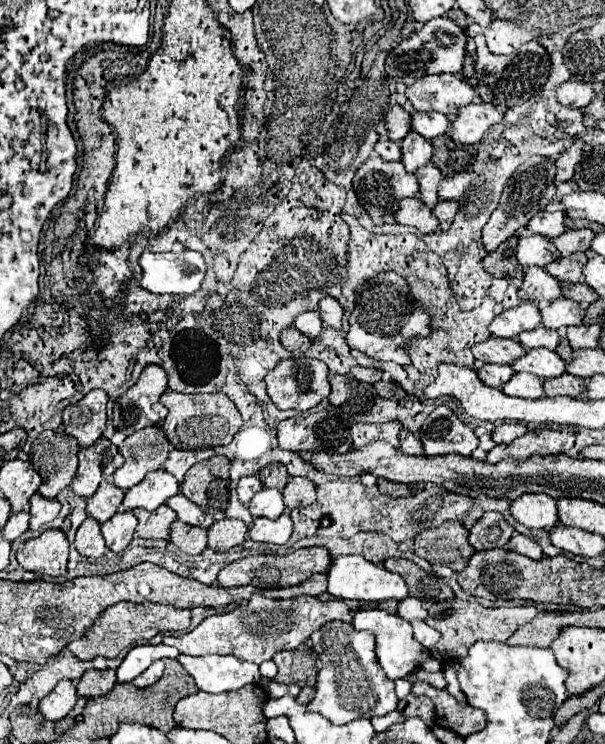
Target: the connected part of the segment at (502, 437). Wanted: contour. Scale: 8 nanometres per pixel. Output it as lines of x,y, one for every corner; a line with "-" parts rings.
500,423
494,431
492,431
492,439
494,443
512,443
516,437
524,435
528,429
520,423

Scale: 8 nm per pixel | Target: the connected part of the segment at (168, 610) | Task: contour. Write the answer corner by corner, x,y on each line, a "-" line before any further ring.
120,601
108,609
102,611
100,619
84,633
82,639
76,639
74,643
68,645
68,649
74,653
76,659
88,661
98,655
106,659
116,659
124,649
148,639
152,639
156,633
166,633
166,631
186,631
190,627
190,609
178,609
168,603
130,603
130,601

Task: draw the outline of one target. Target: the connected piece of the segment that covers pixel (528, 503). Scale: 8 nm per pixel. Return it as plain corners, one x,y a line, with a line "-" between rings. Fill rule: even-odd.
544,493
536,495
522,495
520,499
510,503
510,515
530,527
530,529
544,529
558,525
558,513
556,513
556,499

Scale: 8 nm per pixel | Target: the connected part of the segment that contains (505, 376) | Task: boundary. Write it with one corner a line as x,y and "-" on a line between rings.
484,365
482,369
478,369
478,377
484,385
502,389
504,383
514,375
510,365

